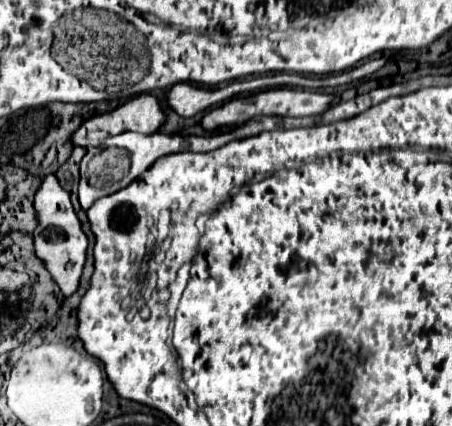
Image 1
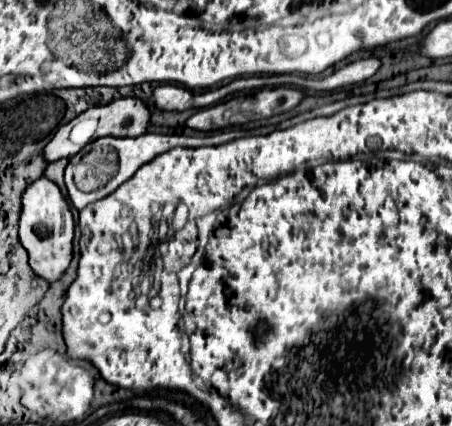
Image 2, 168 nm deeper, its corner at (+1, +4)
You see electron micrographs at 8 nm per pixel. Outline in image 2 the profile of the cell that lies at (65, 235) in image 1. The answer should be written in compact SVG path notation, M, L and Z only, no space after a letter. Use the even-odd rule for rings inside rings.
M46 176L32 182L22 198L22 216L18 230L22 246L28 250L32 270L48 280L50 284L68 270L72 262L72 238L74 238L74 218L70 212L70 204L60 188L48 180Z

